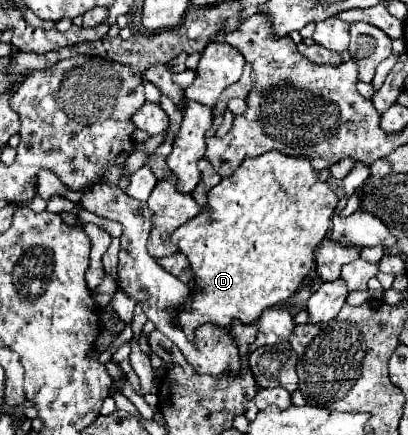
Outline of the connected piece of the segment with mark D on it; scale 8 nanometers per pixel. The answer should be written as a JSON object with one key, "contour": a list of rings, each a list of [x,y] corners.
{"contour":[[[278,151],[264,153],[264,157],[248,157],[230,177],[210,189],[208,207],[212,211],[204,209],[170,237],[188,257],[194,271],[194,285],[200,289],[200,293],[192,293],[192,307],[178,317],[184,333],[192,337],[194,329],[204,323],[228,327],[232,317],[242,323],[254,323],[264,309],[290,299],[314,265],[314,249],[326,237],[338,201],[340,197],[332,185],[320,181],[318,171],[312,169],[310,157],[290,157]]]}

